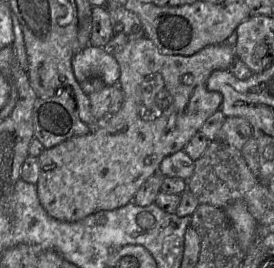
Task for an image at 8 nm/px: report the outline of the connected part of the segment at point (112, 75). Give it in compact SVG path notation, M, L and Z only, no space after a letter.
M88 45L76 52L72 59L74 75L78 83L99 77L106 86L118 85L120 67L113 54L102 47Z

